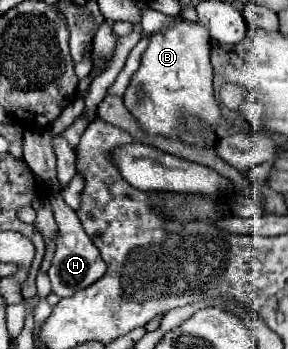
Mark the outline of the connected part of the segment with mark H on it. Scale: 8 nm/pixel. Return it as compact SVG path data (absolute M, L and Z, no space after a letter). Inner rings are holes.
M60 193L52 197L52 209L60 227L60 235L56 237L56 253L52 257L52 265L48 269L50 275L50 283L52 283L52 293L56 293L58 297L72 297L74 293L86 289L88 285L92 285L94 281L98 281L104 271L106 271L106 263L102 261L96 245L92 243L92 239L86 235L86 231L82 229L82 223L78 221L78 215L62 201Z

